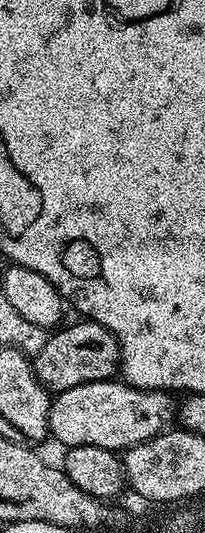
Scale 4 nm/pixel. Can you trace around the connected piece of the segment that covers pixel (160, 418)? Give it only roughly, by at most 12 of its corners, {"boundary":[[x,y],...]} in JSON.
{"boundary":[[116,378],[52,396],[51,439],[133,448],[173,423],[169,393]]}

